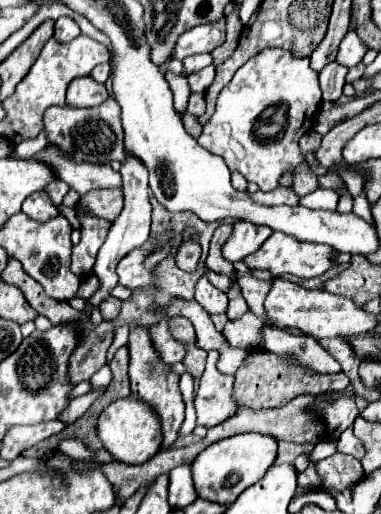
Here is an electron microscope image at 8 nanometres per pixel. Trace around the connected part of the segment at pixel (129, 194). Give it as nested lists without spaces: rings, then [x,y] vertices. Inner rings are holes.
[[[127,154],[127,162],[123,162],[121,166],[121,178],[123,178],[123,192],[125,192],[125,208],[123,212],[117,216],[117,220],[111,224],[107,240],[103,242],[99,254],[97,254],[97,262],[95,262],[95,274],[101,282],[99,292],[87,300],[87,308],[91,312],[93,306],[99,306],[111,292],[111,288],[117,284],[115,278],[115,266],[119,264],[119,258],[127,256],[131,252],[131,248],[141,246],[143,242],[147,242],[149,238],[149,226],[151,226],[151,202],[149,202],[149,192],[147,192],[147,168],[143,168],[143,164],[137,158],[131,158]]]

